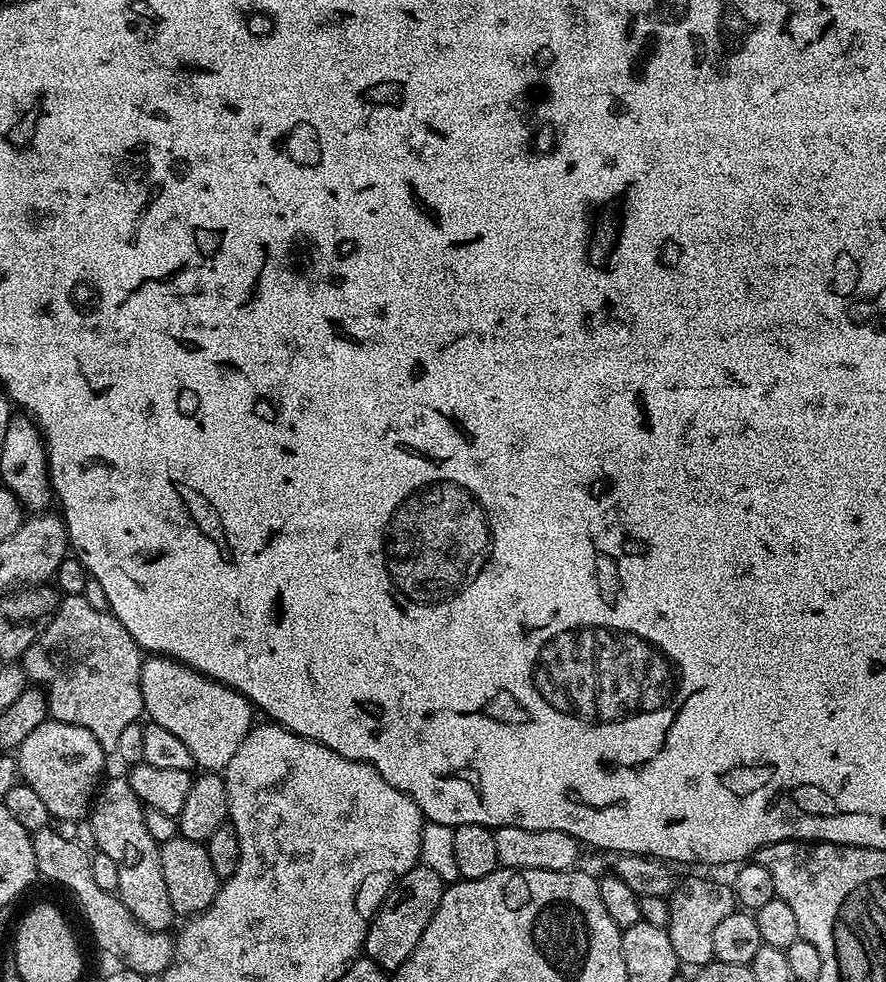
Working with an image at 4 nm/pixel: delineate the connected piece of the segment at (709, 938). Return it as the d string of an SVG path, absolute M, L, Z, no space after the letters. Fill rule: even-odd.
M688 880L677 887L668 900L669 922L667 925L670 946L674 946L674 954L681 965L703 966L714 960L714 930L726 914L730 914L737 907L736 897L732 895L731 887L727 883L719 884L716 880Z

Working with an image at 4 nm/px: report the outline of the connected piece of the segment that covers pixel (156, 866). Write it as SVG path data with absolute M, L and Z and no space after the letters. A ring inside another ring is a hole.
M105 779L90 809L92 836L96 839L95 847L114 858L114 866L118 866L118 895L130 910L130 914L134 914L134 918L143 928L168 932L174 913L170 894L166 894L166 878L162 878L160 845L154 838L150 838L144 810L138 794L128 784L127 779Z

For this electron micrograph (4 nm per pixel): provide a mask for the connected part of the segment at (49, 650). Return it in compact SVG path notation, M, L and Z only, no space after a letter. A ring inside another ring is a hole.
M87 595L67 596L56 605L40 636L24 651L24 673L48 698L51 719L82 726L106 750L115 750L125 726L137 723L144 712L140 665L142 650L126 626L103 607L95 608Z

